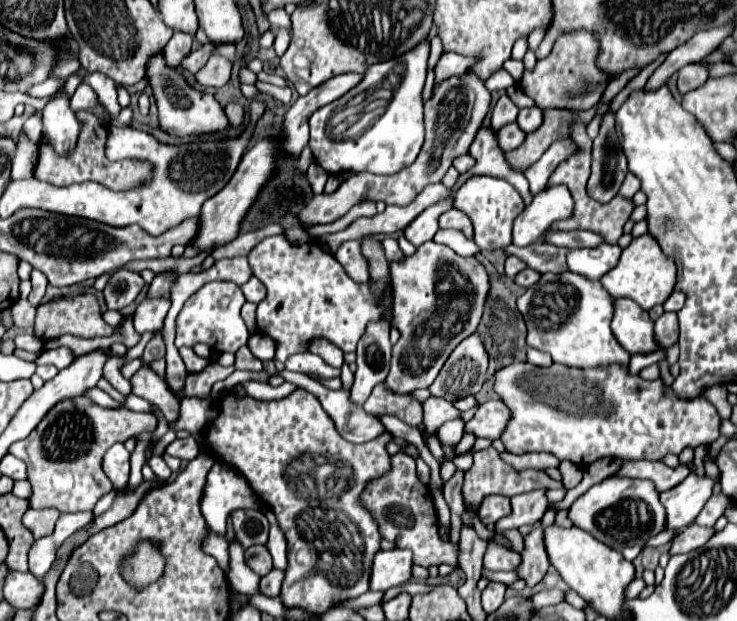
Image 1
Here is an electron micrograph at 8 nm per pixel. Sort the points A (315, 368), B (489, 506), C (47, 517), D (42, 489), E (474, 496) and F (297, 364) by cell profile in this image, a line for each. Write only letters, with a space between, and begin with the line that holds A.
A F
B
C
D
E

